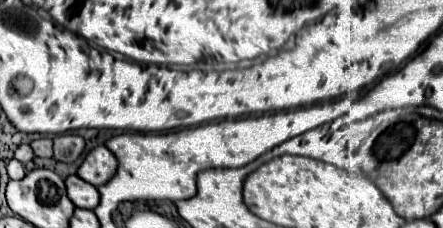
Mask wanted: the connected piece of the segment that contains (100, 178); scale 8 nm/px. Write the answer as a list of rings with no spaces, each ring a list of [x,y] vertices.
[[[96,146],[88,152],[82,166],[78,168],[78,176],[86,182],[94,184],[96,188],[106,184],[118,170],[118,160],[106,146]]]

